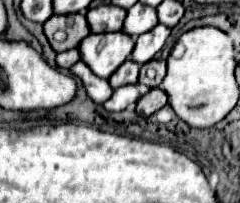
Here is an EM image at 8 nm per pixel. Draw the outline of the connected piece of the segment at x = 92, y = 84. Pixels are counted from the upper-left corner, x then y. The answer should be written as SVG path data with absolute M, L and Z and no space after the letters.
M81 60L71 66L71 74L77 76L77 78L83 82L87 96L89 96L93 102L97 102L97 104L103 104L103 102L113 94L109 82L107 82L105 78L97 78L97 76L89 70L89 66L87 66L85 62L81 62Z

